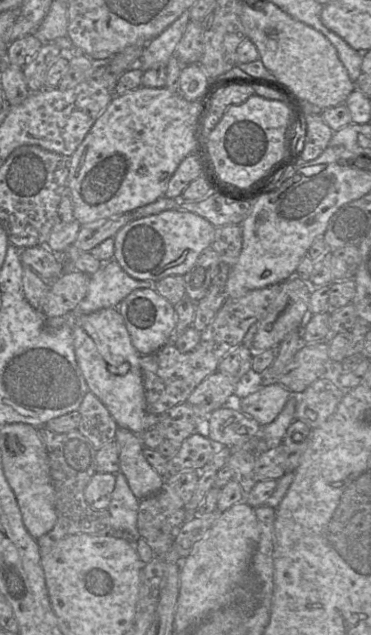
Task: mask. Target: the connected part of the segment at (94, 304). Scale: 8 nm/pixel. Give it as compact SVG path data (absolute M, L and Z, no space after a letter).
M116 260L103 262L102 267L90 275L87 296L72 315L75 317L105 308L117 308L132 291L154 288L155 282L134 279Z

